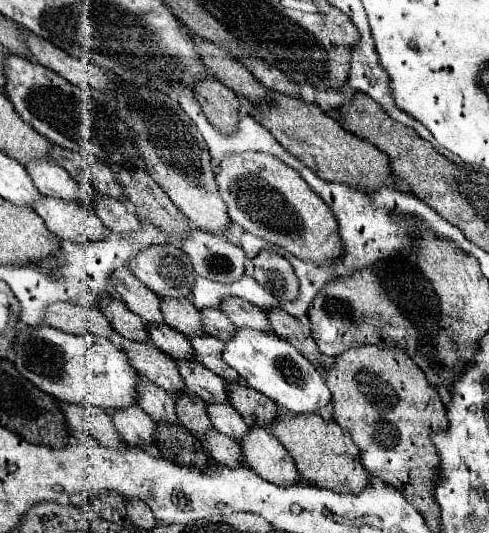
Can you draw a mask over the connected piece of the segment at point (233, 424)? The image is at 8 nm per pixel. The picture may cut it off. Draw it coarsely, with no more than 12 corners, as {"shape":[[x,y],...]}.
{"shape":[[208,404],[218,432],[242,442],[250,430],[230,404]]}

